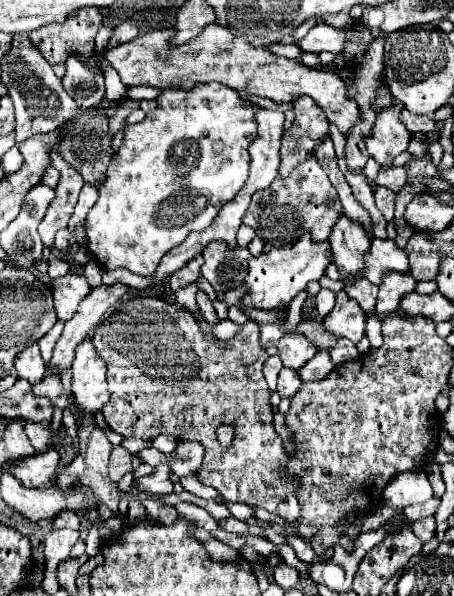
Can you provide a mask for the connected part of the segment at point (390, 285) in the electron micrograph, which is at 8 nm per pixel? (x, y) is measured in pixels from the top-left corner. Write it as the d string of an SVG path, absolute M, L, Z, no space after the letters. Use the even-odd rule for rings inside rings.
M388 272L388 276L384 276L382 284L380 284L380 292L378 292L378 300L376 300L376 312L380 316L396 312L404 294L414 292L414 290L416 290L416 280L410 274Z

